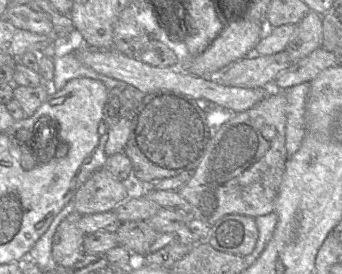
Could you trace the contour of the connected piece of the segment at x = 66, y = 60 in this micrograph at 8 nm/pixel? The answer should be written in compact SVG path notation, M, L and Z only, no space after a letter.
M59 52L54 58L54 78L47 83L49 96L61 90L69 81L78 78L90 78L101 81L108 91L117 87L115 79L101 75L82 64L73 52Z

